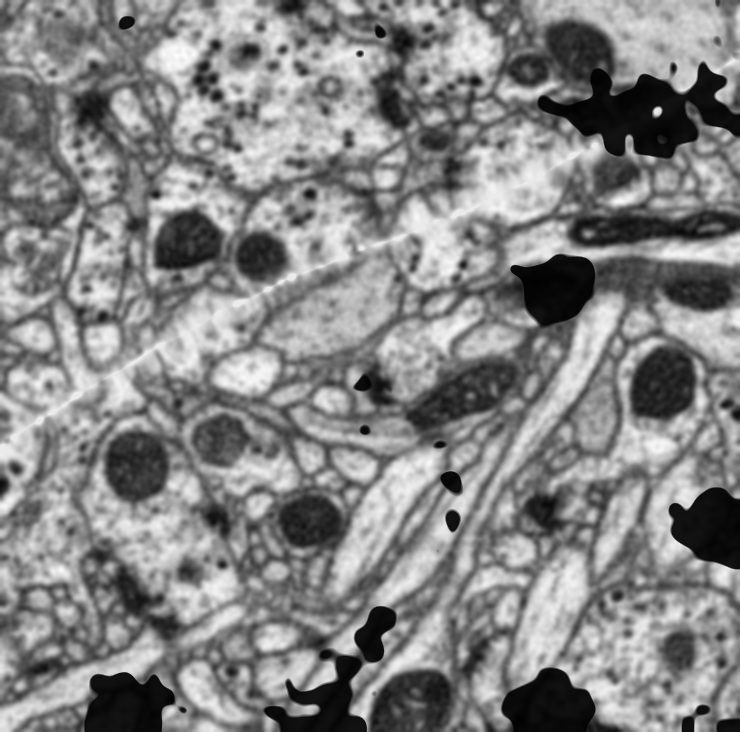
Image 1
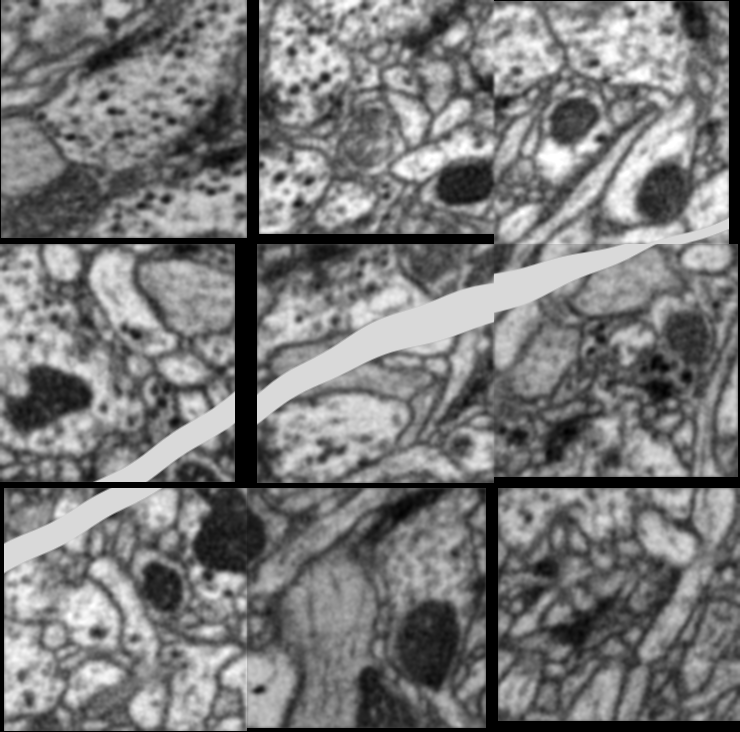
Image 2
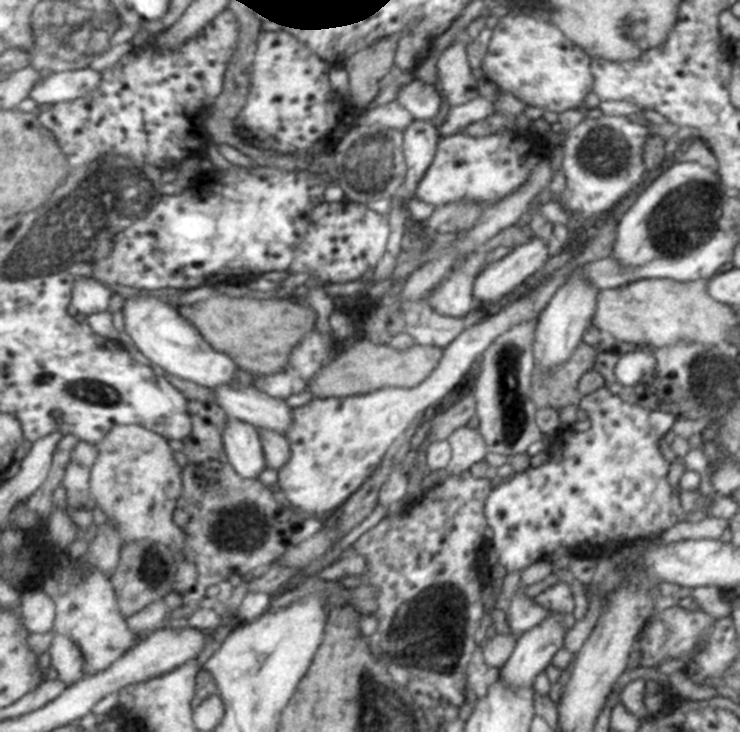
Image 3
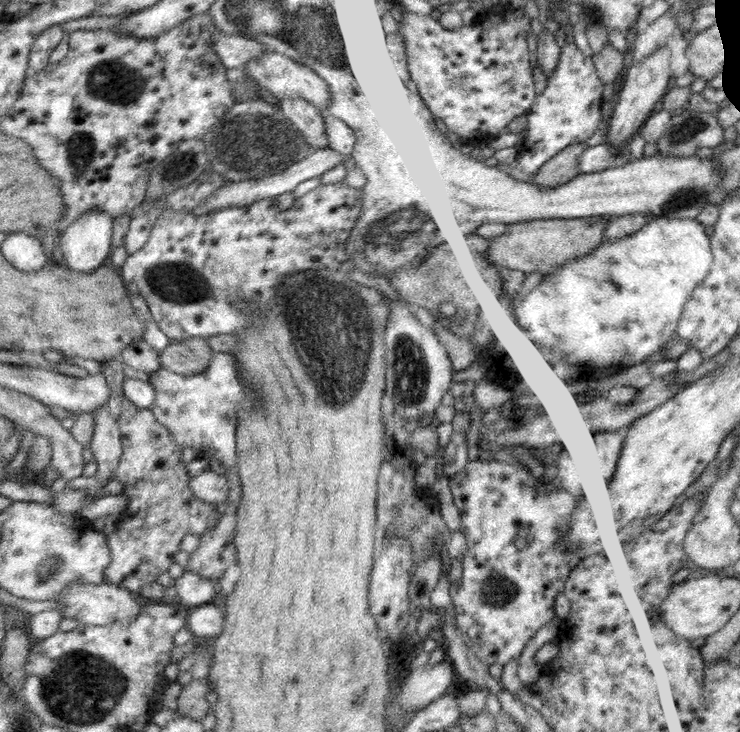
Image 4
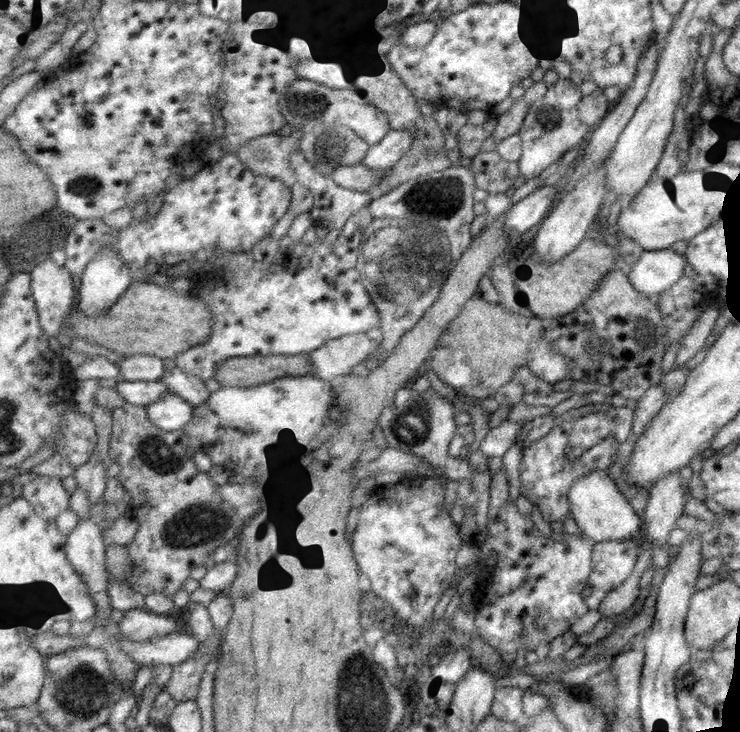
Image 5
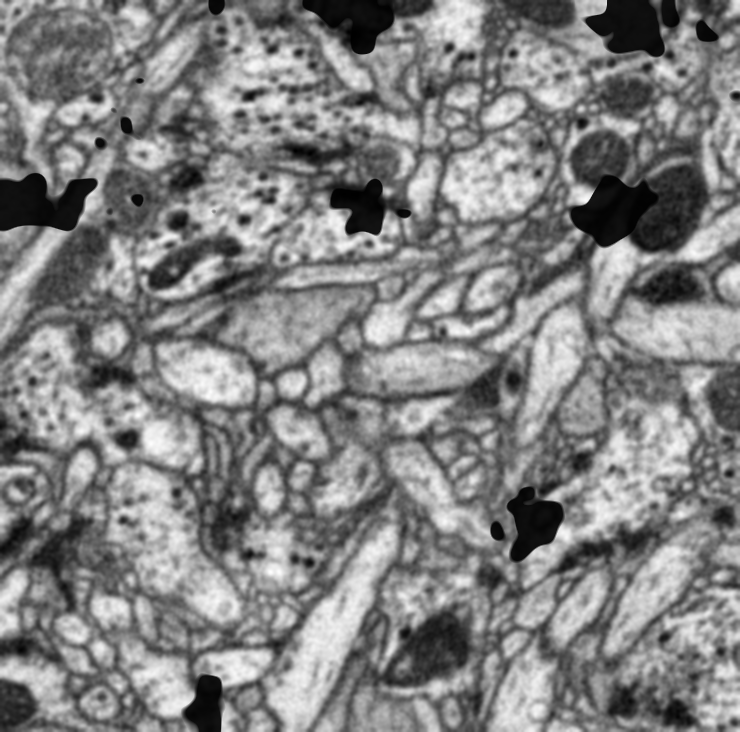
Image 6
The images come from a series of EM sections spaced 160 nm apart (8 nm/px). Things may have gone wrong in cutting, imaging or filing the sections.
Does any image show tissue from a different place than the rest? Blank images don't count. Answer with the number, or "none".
none

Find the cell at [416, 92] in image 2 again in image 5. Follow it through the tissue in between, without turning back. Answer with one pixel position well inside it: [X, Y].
[335, 73]

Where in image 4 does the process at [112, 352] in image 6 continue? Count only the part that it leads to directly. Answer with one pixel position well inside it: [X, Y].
[26, 253]

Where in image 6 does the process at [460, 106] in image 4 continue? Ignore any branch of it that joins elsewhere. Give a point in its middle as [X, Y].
[555, 80]

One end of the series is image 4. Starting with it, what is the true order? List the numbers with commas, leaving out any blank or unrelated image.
4, 5, 2, 3, 6, 1

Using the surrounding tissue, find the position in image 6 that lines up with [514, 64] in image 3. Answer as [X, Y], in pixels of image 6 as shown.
[518, 73]

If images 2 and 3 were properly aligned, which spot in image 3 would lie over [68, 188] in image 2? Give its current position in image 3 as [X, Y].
[77, 206]

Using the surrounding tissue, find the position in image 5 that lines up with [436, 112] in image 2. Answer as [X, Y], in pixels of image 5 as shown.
[401, 122]

